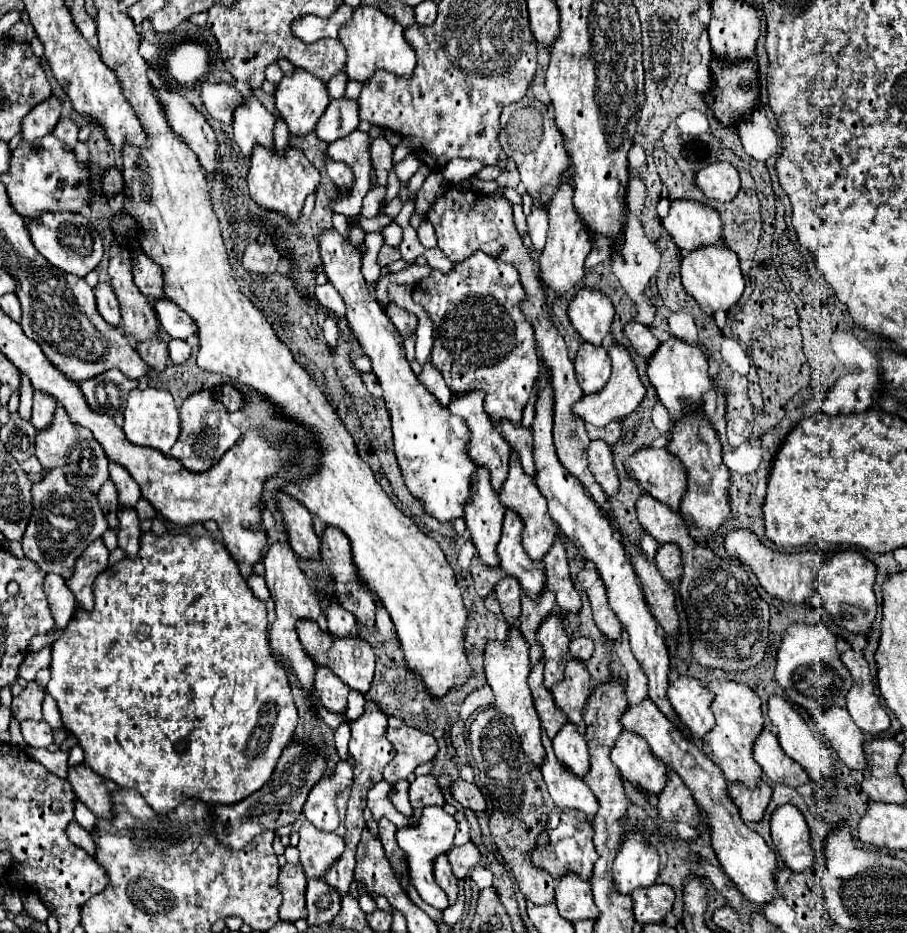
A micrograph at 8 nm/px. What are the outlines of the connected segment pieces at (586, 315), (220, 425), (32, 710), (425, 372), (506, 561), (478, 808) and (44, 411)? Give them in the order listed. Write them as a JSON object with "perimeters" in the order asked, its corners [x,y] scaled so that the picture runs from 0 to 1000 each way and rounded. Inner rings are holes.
{"perimeters":[[[[644,305],[628,323],[626,340],[644,365],[664,370],[664,363],[673,357],[677,327],[664,312]]],[[[225,417],[225,419],[209,423],[201,432],[201,436],[198,436],[198,466],[196,466],[194,477],[187,481],[187,490],[196,492],[207,505],[225,507],[225,505],[234,503],[245,492],[245,488],[260,477],[265,466],[267,466],[265,460],[260,456],[254,456],[249,436],[245,436],[245,432],[236,428],[234,417]]],[[[33,730],[29,734],[29,738],[15,747],[13,751],[13,768],[24,775],[29,771],[35,771],[35,773],[46,773],[46,749],[49,749],[49,738],[40,732],[40,730]]],[[[474,387],[467,391],[467,395],[465,395],[465,400],[461,402],[461,406],[463,406],[463,411],[465,411],[490,436],[494,436],[494,432],[496,432],[496,428],[498,428],[498,421],[496,421],[496,417],[492,415],[487,402],[483,402],[483,398],[479,398],[479,393],[474,393]]],[[[558,548],[556,552],[549,595],[553,612],[560,618],[571,621],[578,638],[582,638],[587,644],[593,644],[602,616],[598,616],[593,603],[584,603],[584,599],[580,599],[580,593],[576,591],[576,558],[571,552],[567,552],[567,548]]],[[[503,835],[501,839],[496,839],[496,850],[509,865],[520,867],[523,871],[534,871],[536,869],[536,859],[534,859],[529,846],[525,844],[525,839]]],[[[37,423],[37,438],[35,438],[35,456],[40,458],[40,462],[49,462],[51,458],[55,458],[57,449],[60,449],[60,432],[55,432],[55,428],[46,428],[46,423]]]]}

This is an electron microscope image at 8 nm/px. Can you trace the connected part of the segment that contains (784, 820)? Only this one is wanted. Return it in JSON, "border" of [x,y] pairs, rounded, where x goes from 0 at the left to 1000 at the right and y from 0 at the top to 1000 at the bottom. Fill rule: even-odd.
{"border":[[[862,863],[851,869],[849,895],[869,931],[882,936],[895,927],[897,910],[893,908],[893,889],[875,863]]]}

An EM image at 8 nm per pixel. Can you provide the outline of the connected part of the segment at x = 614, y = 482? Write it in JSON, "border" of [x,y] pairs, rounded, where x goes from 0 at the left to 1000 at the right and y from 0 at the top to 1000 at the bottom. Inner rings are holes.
{"border":[[[650,473],[648,477],[648,496],[650,505],[657,513],[657,518],[664,522],[664,526],[675,533],[681,528],[681,509],[675,496],[675,483],[664,473]]]}

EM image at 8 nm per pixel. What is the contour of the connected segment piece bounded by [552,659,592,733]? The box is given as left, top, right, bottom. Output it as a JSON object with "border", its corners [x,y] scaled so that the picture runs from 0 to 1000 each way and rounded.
{"border":[[[628,706],[624,713],[622,730],[615,732],[609,741],[613,758],[626,768],[628,775],[637,779],[639,786],[644,786],[644,773],[642,773],[642,760],[648,753],[648,747],[653,745],[653,728],[644,711]]]}

